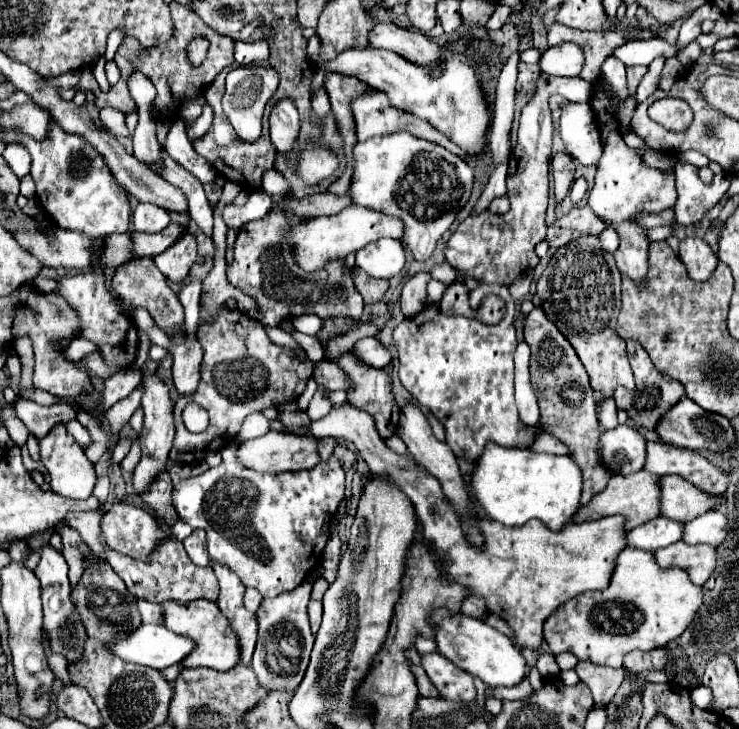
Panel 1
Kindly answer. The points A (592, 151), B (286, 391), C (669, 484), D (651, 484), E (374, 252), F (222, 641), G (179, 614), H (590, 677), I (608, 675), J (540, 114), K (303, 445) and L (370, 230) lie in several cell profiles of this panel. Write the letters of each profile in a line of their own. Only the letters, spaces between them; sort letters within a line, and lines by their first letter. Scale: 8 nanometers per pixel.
A
B
C
D
E
F G
H I
J
K
L

